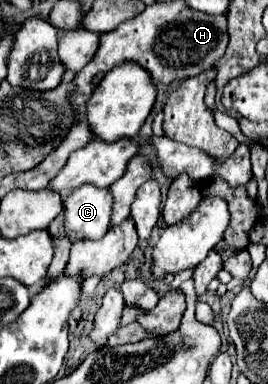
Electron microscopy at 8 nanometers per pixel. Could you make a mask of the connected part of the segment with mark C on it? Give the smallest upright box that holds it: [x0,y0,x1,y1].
[66,183,112,241]

